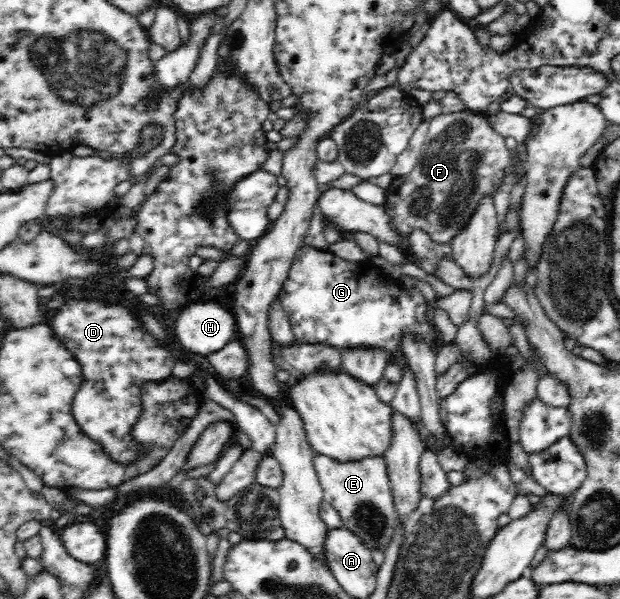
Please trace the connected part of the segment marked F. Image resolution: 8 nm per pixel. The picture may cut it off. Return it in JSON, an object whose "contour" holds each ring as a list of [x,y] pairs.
{"contour":[[[469,109],[452,113],[441,113],[432,118],[415,168],[396,177],[394,183],[386,189],[384,207],[394,230],[407,236],[417,229],[423,229],[437,243],[447,243],[467,224],[479,199],[485,193],[495,194],[505,169],[509,166],[514,151],[505,147],[505,137],[491,125],[489,115]]]}

